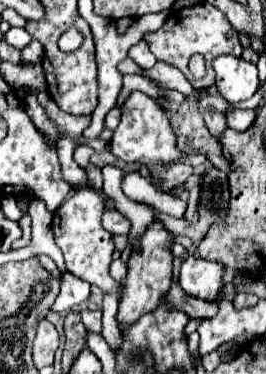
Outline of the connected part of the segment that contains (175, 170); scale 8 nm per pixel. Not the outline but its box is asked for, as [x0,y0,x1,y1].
[109,91,193,193]

